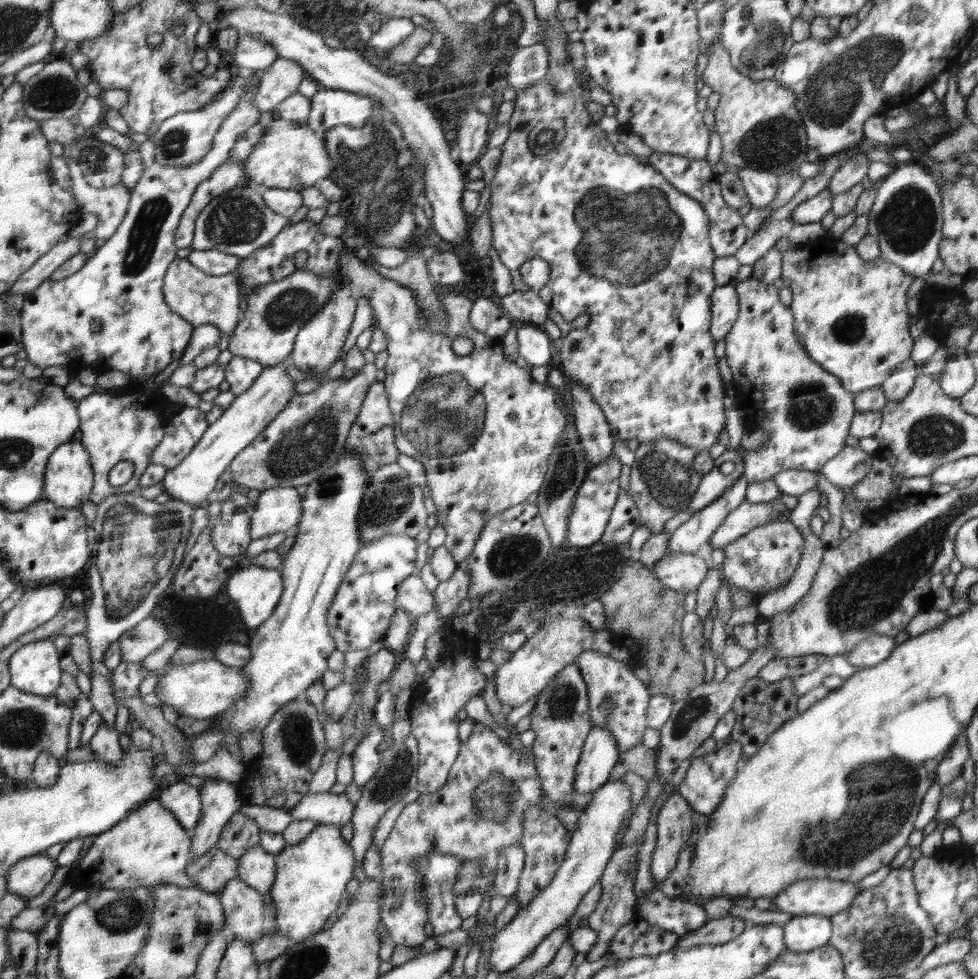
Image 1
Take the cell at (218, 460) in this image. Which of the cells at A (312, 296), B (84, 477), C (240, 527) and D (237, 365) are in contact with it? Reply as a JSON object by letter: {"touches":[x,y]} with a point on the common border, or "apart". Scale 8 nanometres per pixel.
{"A":{"touches":[276,364]},"B":"apart","C":"apart","D":{"touches":[252,382]}}

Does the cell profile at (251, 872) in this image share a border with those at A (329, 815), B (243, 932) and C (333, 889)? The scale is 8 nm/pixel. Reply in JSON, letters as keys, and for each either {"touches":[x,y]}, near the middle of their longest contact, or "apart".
{"A":"apart","B":{"touches":[249,885]},"C":{"touches":[274,874]}}

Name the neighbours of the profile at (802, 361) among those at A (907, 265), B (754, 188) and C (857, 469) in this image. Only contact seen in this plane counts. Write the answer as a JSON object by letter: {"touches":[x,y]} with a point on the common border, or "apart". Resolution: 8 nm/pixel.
{"A":"apart","B":"apart","C":{"touches":[831,458]}}

